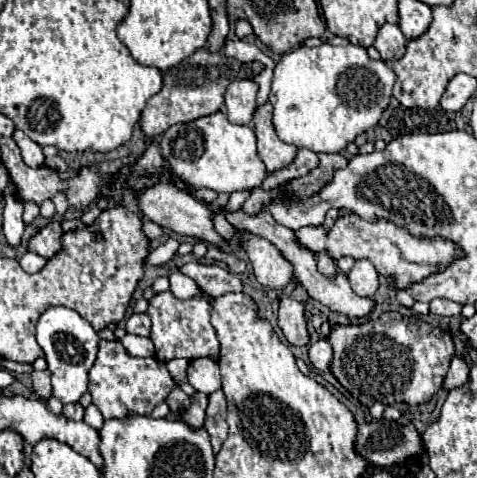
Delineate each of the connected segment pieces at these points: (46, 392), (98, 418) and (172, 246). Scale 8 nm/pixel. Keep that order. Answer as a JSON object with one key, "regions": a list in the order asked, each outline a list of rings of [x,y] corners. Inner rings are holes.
{"regions":[[[[34,371],[32,373],[32,379],[34,379],[34,391],[40,399],[48,399],[52,395],[52,389],[50,389],[50,373],[48,371]]],[[[88,405],[86,409],[84,409],[84,423],[88,423],[90,427],[94,427],[94,429],[100,429],[102,427],[102,415],[100,415],[100,411],[94,407],[94,405]]],[[[166,239],[162,245],[158,245],[156,249],[152,249],[150,253],[148,253],[148,257],[146,257],[146,263],[148,265],[164,265],[164,263],[168,263],[172,257],[174,257],[174,253],[178,251],[178,241],[176,239]]]]}

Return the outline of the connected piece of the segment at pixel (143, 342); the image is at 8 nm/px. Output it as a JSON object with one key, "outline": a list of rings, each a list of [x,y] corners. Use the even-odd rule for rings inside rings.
{"outline":[[[124,335],[120,339],[124,345],[126,353],[132,357],[152,357],[154,355],[154,345],[148,337],[138,337],[138,335]]]}

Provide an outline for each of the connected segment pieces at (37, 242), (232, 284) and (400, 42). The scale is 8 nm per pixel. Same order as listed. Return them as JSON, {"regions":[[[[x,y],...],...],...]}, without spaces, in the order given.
{"regions":[[[[52,221],[50,225],[46,225],[44,229],[40,229],[40,231],[30,239],[28,249],[34,251],[34,253],[38,253],[38,255],[42,255],[42,257],[46,257],[46,259],[50,259],[50,257],[54,257],[54,255],[60,251],[60,247],[62,247],[62,243],[60,243],[62,233],[64,233],[64,231],[62,231],[62,225],[56,223],[56,221]]],[[[186,263],[180,271],[192,277],[200,285],[200,289],[212,297],[222,297],[228,291],[240,291],[240,279],[218,265]]],[[[386,23],[378,31],[374,47],[380,51],[380,55],[382,55],[384,61],[398,61],[406,53],[406,37],[402,35],[402,31],[400,31],[398,25]]]]}

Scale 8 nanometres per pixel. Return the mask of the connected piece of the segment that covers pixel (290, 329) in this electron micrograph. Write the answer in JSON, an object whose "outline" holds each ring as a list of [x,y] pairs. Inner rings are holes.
{"outline":[[[282,297],[280,299],[278,327],[282,329],[282,333],[284,333],[284,337],[288,339],[290,345],[304,347],[304,345],[310,343],[306,307],[292,297]]]}

